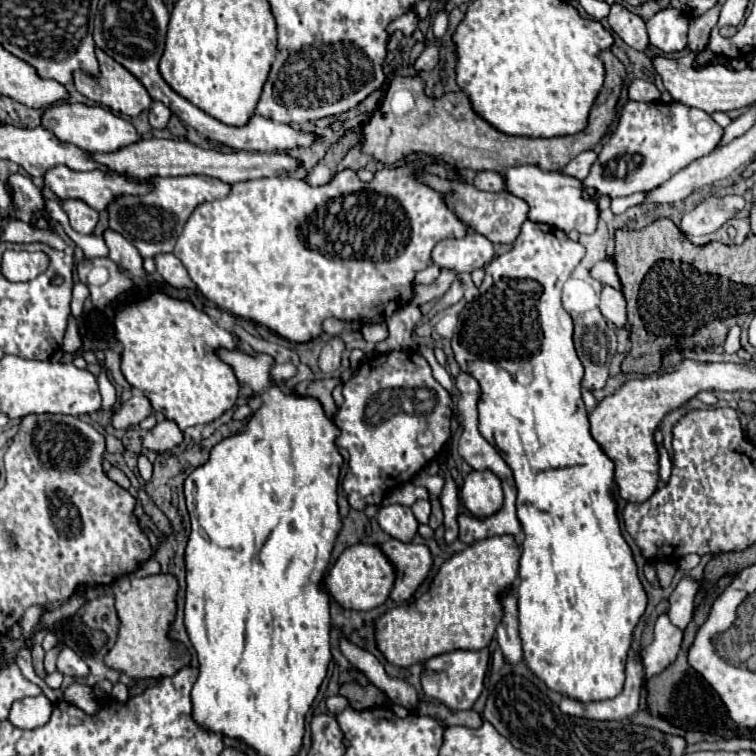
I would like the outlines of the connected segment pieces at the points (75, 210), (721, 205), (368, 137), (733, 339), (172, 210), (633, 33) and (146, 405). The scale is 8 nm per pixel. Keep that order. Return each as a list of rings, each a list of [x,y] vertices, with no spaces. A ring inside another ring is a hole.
[[[62,200],[62,208],[70,218],[70,226],[80,234],[92,234],[98,224],[98,212],[82,200]]]
[[[710,196],[702,200],[694,210],[686,212],[678,224],[680,232],[702,236],[712,234],[726,220],[732,220],[744,208],[742,196]]]
[[[604,50],[600,52],[600,60],[604,62],[606,68],[606,80],[604,86],[590,110],[588,116],[588,126],[574,134],[574,136],[558,136],[558,138],[526,138],[526,136],[508,136],[504,132],[498,132],[494,126],[490,126],[486,120],[482,120],[474,110],[464,92],[448,92],[440,98],[428,98],[424,94],[424,82],[418,78],[404,78],[396,76],[396,82],[390,82],[390,88],[384,98],[384,106],[380,106],[370,122],[364,126],[362,134],[362,146],[364,152],[380,160],[382,164],[394,164],[398,160],[404,160],[408,156],[418,156],[426,154],[432,156],[434,160],[442,160],[448,166],[456,170],[470,168],[474,172],[482,170],[492,170],[492,172],[502,172],[510,166],[520,166],[520,164],[534,164],[542,170],[562,170],[574,156],[578,156],[584,150],[594,148],[602,136],[606,134],[608,126],[614,120],[614,110],[616,102],[620,96],[622,82],[626,78],[626,70],[620,64],[620,60],[610,52]],[[406,88],[412,92],[416,106],[404,116],[394,116],[390,110],[390,98],[392,90]]]
[[[738,326],[730,328],[728,336],[726,336],[724,341],[724,350],[726,350],[728,354],[736,354],[736,352],[740,350],[740,333],[741,329],[738,328]]]
[[[120,174],[130,182],[148,182],[152,184],[152,190],[142,196],[132,196],[132,194],[122,194],[114,198],[106,212],[108,212],[108,224],[110,230],[122,234],[128,242],[132,242],[142,258],[152,258],[158,254],[166,254],[174,250],[174,244],[178,240],[178,234],[182,234],[182,228],[186,220],[190,218],[192,210],[202,204],[204,200],[216,200],[224,198],[230,192],[230,186],[224,182],[218,182],[216,178],[206,178],[206,176],[180,176],[180,178],[162,178],[162,176],[152,176],[148,180],[134,178],[130,174]]]
[[[614,4],[610,8],[610,28],[632,48],[646,52],[650,48],[648,34],[646,34],[646,22],[628,12],[622,4]]]
[[[134,394],[130,400],[122,404],[122,408],[116,414],[112,414],[112,424],[114,428],[130,428],[130,426],[140,424],[152,412],[154,410],[152,410],[150,400],[142,394]]]

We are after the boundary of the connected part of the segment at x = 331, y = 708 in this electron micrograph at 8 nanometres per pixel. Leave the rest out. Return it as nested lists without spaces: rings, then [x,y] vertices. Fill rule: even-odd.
[[[332,696],[326,700],[326,706],[330,714],[340,714],[344,708],[348,708],[348,700],[344,696]]]

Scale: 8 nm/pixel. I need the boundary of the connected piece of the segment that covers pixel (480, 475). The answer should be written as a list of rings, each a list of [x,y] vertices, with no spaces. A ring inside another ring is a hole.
[[[470,472],[462,486],[462,502],[476,518],[486,518],[502,508],[502,486],[494,472]]]

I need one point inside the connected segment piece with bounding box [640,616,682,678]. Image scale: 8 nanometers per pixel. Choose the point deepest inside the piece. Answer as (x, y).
(662, 652)

